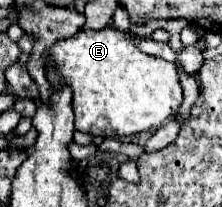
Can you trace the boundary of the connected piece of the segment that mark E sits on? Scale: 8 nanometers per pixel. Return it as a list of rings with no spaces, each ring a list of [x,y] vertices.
[[[107,26],[103,30],[79,30],[73,38],[65,38],[49,48],[51,58],[55,60],[57,74],[47,72],[51,84],[69,84],[73,88],[73,112],[75,112],[75,128],[79,132],[87,132],[93,136],[133,136],[145,132],[149,128],[159,128],[171,122],[183,102],[183,88],[179,82],[177,66],[173,62],[143,54],[131,42],[125,42],[123,32],[115,26]]]

